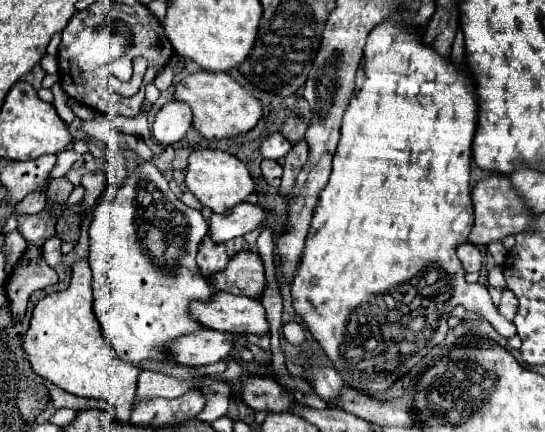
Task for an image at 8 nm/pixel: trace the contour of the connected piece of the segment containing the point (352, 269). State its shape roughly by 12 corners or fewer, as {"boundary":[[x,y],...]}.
{"boundary":[[400,19],[366,41],[292,305],[388,391],[462,305],[478,101]]}

